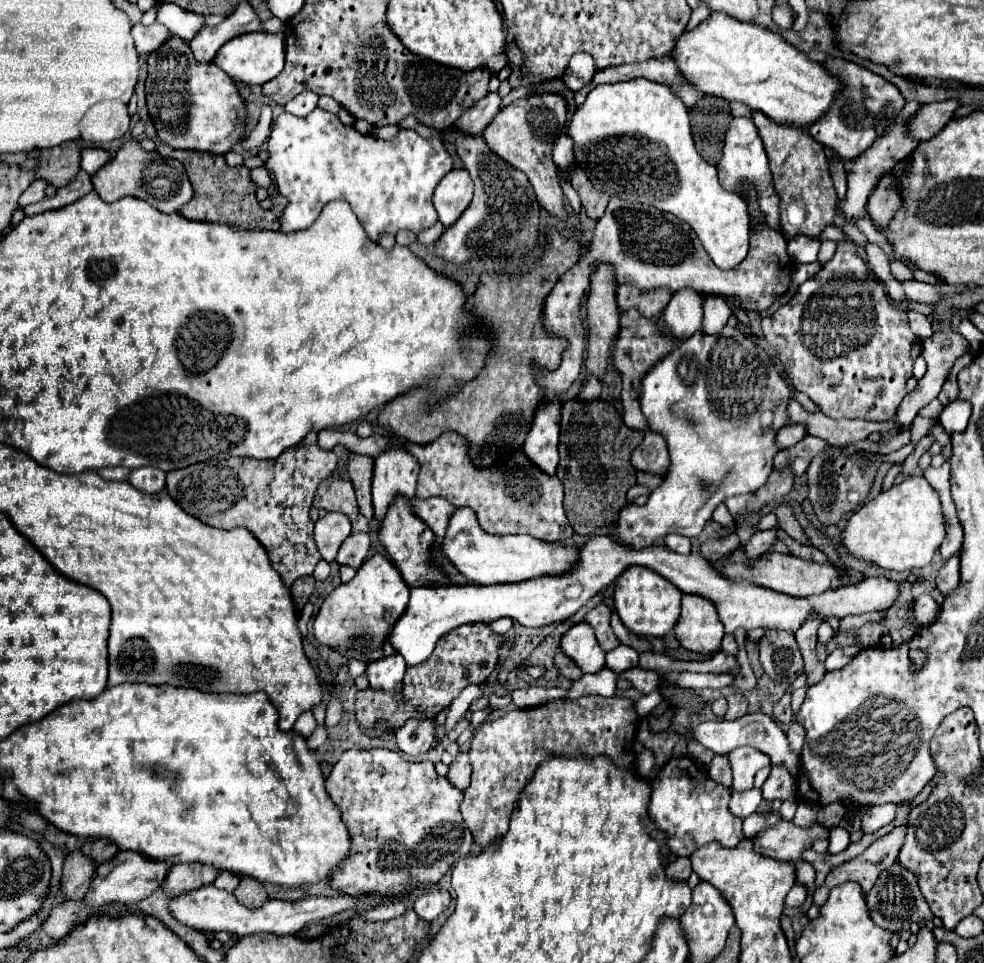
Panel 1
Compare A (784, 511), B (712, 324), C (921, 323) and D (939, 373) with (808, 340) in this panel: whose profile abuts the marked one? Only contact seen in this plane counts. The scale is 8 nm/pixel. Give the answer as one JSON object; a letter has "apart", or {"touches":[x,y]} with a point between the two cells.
{"A":"apart","B":"apart","C":{"touches":[910,328]},"D":{"touches":[900,404]}}

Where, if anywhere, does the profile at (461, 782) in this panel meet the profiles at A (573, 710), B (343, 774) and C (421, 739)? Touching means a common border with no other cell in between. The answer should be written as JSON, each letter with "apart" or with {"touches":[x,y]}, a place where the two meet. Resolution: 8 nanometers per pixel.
{"A":{"touches":[470,768]},"B":{"touches":[453,784]},"C":"apart"}

